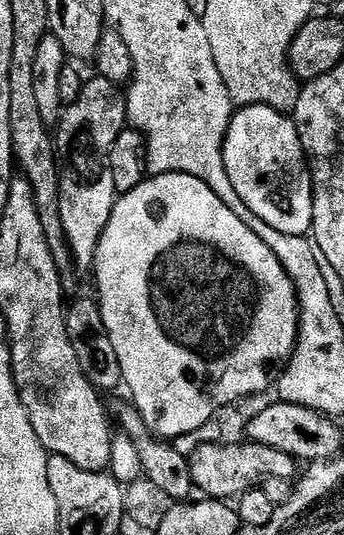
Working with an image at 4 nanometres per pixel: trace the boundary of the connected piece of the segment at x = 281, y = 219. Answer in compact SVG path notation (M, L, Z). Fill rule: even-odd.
M260 106L257 114L239 159L239 173L234 176L234 194L240 195L274 234L307 237L315 223L315 183L311 180L312 164L304 136L299 136L291 117L278 110Z

